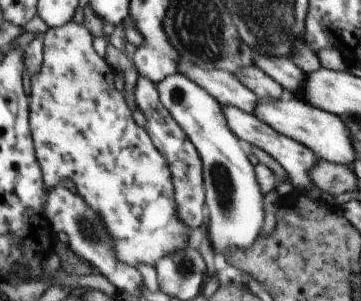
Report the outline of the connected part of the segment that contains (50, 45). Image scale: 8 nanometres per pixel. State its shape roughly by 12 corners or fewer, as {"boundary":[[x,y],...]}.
{"boundary":[[83,23],[49,28],[31,128],[115,259],[189,247],[173,175]]}

